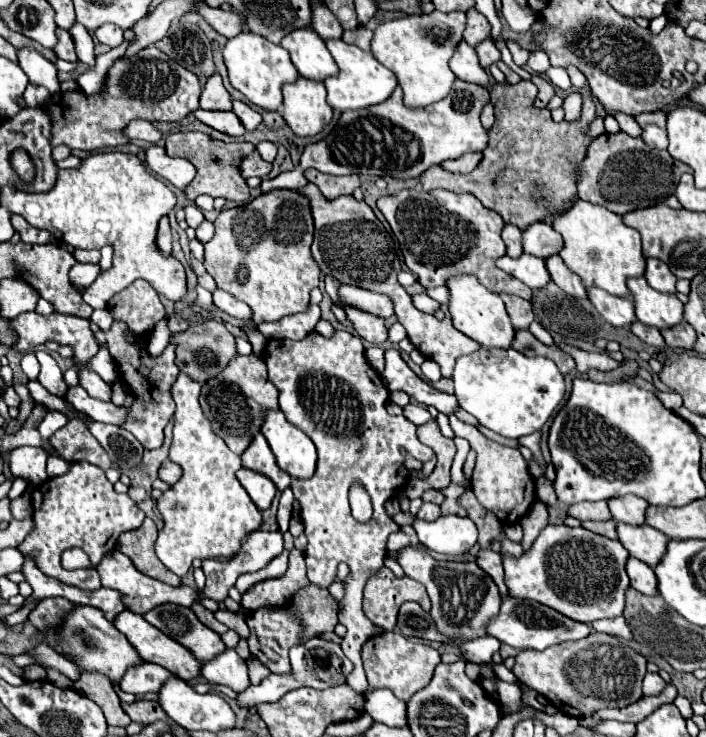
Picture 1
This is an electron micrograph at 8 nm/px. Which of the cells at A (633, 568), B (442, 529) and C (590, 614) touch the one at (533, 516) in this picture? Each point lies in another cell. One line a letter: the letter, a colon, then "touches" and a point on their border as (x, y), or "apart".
A: apart
B: apart
C: touches (535, 538)

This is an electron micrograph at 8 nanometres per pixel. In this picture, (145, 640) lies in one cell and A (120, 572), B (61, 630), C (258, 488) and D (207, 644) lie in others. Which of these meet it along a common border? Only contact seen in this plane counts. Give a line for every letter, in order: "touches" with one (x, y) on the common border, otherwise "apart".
A: touches (135, 612)
B: touches (129, 641)
C: apart
D: touches (172, 638)

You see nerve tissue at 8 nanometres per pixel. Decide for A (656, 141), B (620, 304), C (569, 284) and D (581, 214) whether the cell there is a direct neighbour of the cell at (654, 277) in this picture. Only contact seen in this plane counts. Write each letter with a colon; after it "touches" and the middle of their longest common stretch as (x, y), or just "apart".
A: apart
B: apart
C: apart
D: touches (645, 267)

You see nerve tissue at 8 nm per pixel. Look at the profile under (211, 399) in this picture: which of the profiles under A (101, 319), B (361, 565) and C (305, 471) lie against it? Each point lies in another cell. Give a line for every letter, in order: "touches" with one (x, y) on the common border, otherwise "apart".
A: apart
B: touches (271, 381)
C: touches (264, 417)

